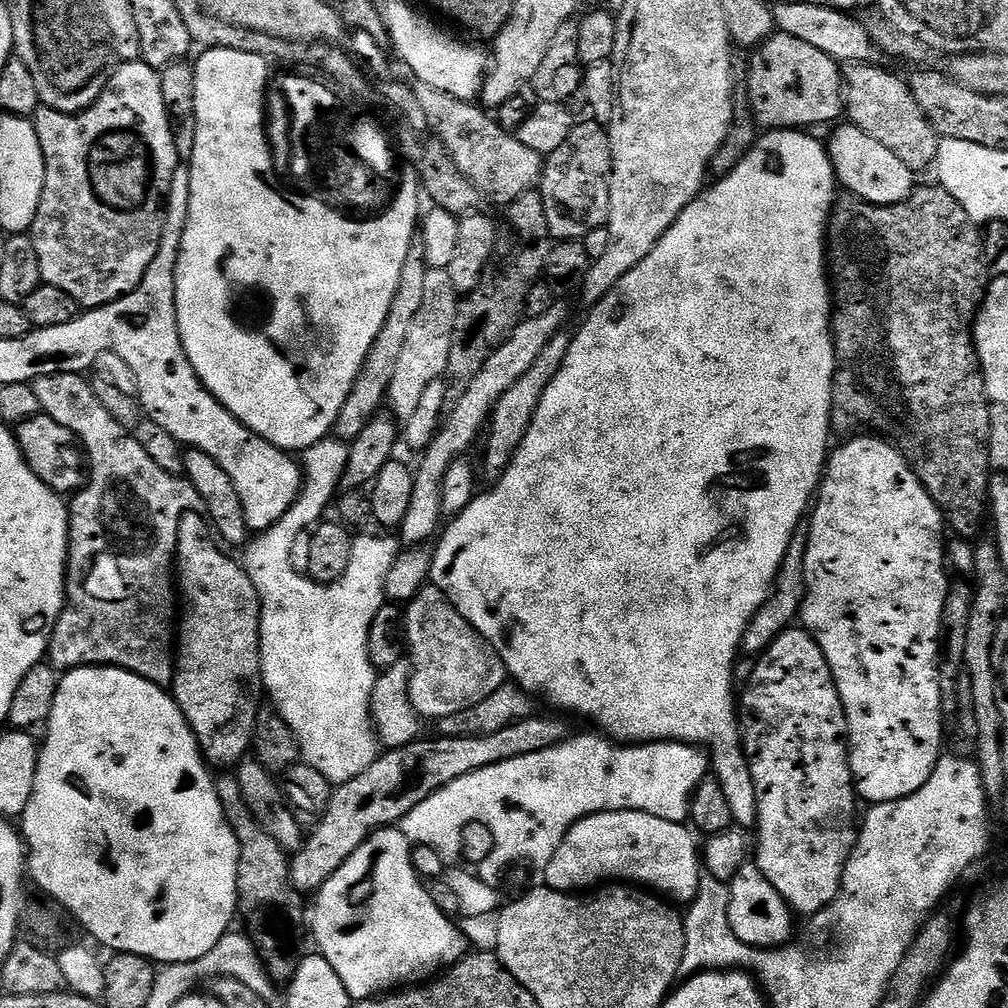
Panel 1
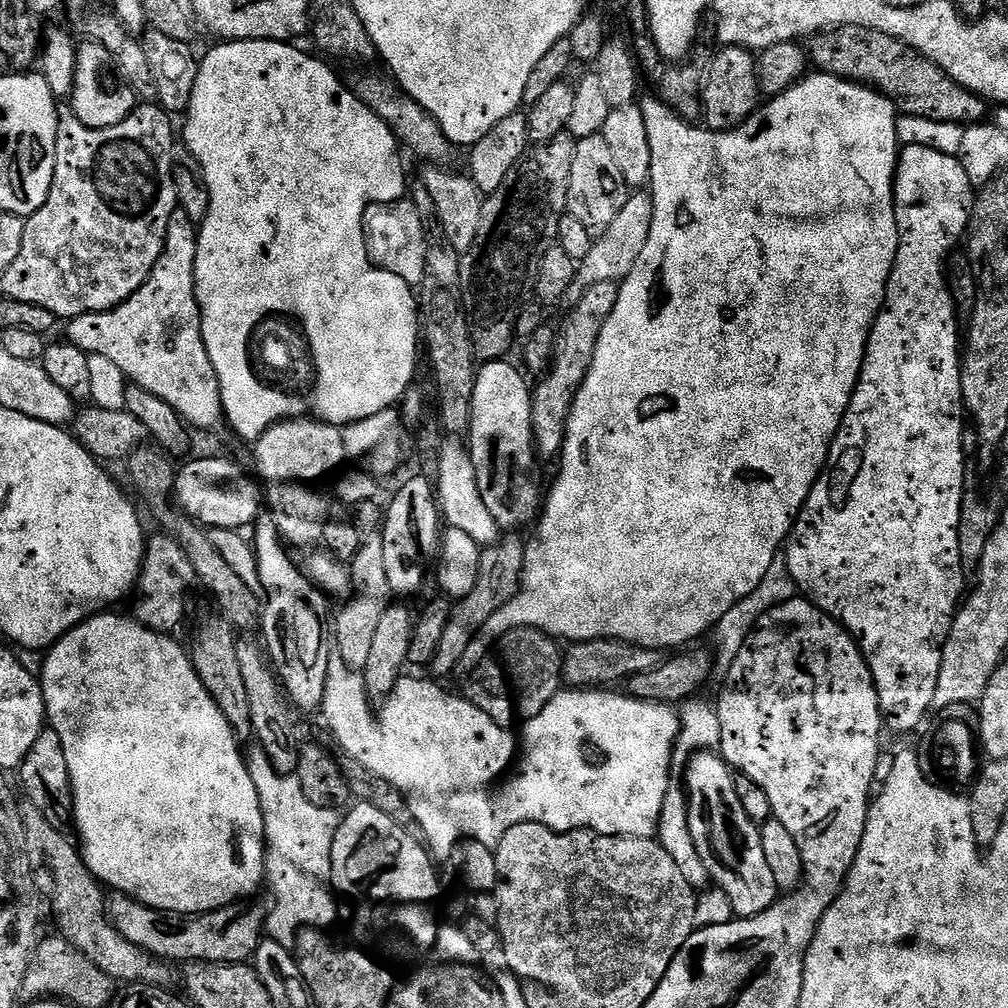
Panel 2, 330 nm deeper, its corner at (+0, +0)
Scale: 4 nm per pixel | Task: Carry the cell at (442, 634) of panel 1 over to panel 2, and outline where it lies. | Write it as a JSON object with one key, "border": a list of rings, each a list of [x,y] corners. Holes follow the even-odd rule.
{"border":[[[536,628],[507,632],[484,661],[471,669],[466,699],[501,726],[533,720],[562,688],[562,652],[556,647],[553,637]]]}

